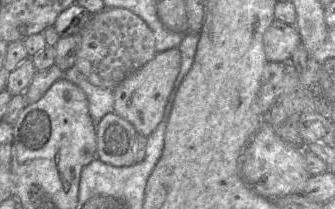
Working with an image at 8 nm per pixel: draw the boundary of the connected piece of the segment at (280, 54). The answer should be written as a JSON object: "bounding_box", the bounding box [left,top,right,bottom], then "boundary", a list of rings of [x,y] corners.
{"bounding_box":[263,20,301,62],"boundary":[[[274,20],[263,35],[265,56],[268,62],[291,61],[301,37],[295,26]]]}

